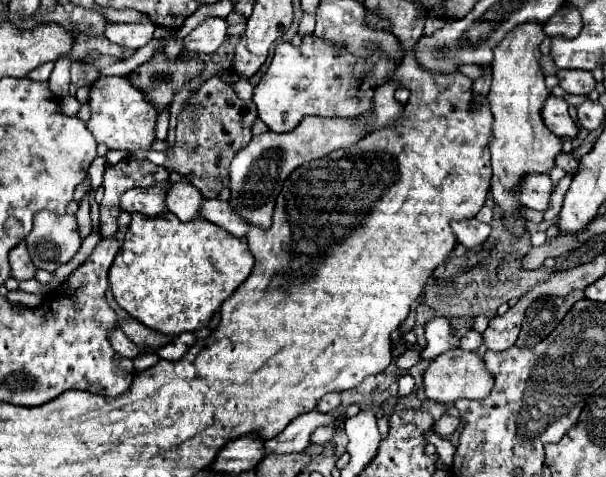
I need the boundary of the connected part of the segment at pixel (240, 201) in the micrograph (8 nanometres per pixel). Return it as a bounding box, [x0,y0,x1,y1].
[228,82,402,228]

